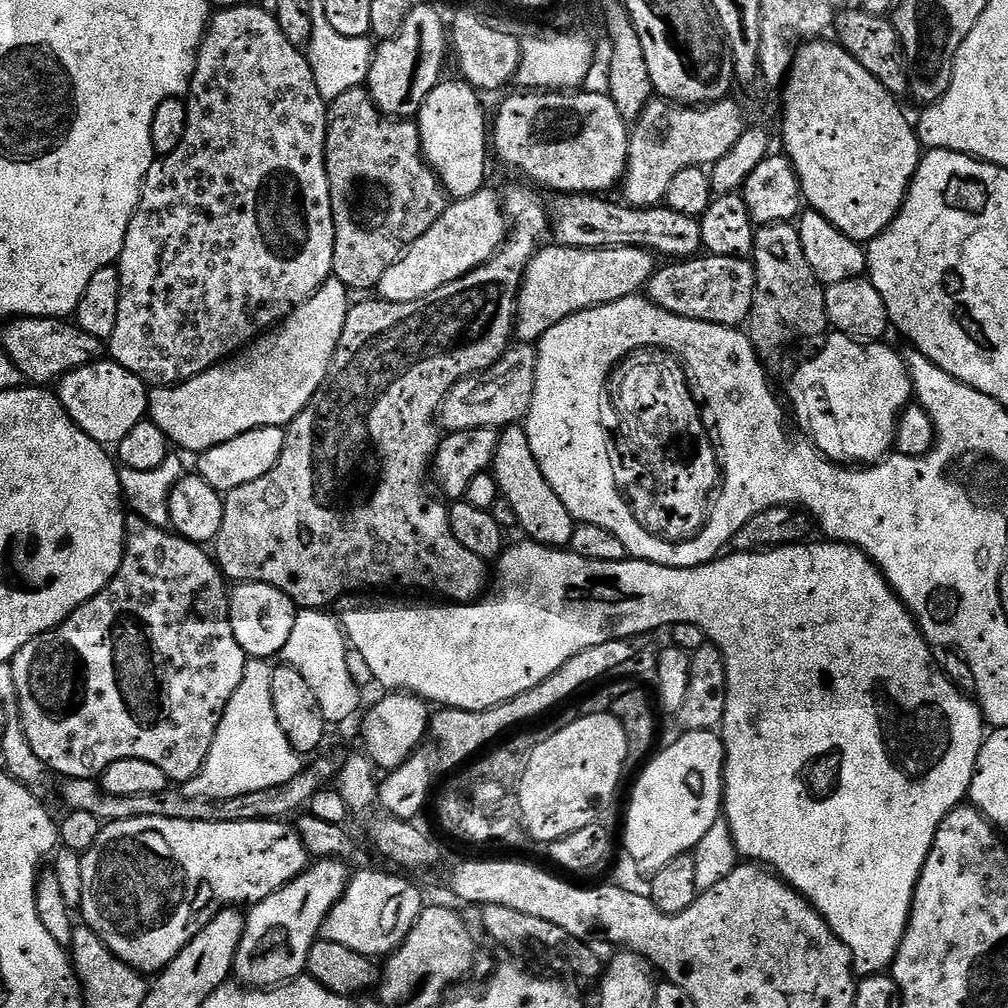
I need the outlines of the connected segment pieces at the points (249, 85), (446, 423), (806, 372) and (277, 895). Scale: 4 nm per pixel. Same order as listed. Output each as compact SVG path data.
M237 3L235 8L221 7L209 19L208 31L204 34L204 41L200 43L200 53L196 59L196 69L192 85L188 88L186 97L188 105L188 121L186 122L186 138L168 156L161 156L152 161L150 170L144 179L144 189L140 195L140 204L136 207L134 218L126 230L126 242L122 246L122 254L118 261L120 269L120 297L118 298L118 323L114 326L114 334L106 342L107 355L118 366L130 370L139 380L143 380L145 385L157 388L171 388L174 384L185 384L190 378L210 370L214 365L221 364L236 355L237 352L248 347L253 340L265 335L277 324L284 321L302 302L306 302L318 291L325 282L332 276L332 263L334 262L334 218L332 217L332 199L330 198L330 182L326 174L326 158L324 157L324 147L326 146L326 134L328 133L328 104L322 98L318 90L318 82L314 78L314 70L310 66L307 55L301 49L286 39L286 34L282 34L282 26L278 26L275 15L264 8L255 8L252 4Z
M523 342L509 347L493 368L483 375L467 376L446 394L440 406L439 423L448 432L465 432L475 428L503 430L509 424L520 424L530 410L536 381L537 349Z
M832 334L823 341L824 349L817 354L813 360L808 360L796 372L796 384L804 391L804 396L800 396L796 400L796 404L800 407L800 416L808 423L808 432L811 443L815 444L816 449L829 460L841 466L871 466L887 457L893 451L896 443L896 427L900 421L900 415L904 413L904 409L908 407L914 396L912 387L912 375L908 373L908 366L903 355L899 356L892 348L887 348L884 342L868 342L864 343L853 340L850 336L842 336Z
M317 859L309 863L307 870L301 876L282 886L282 890L270 894L270 898L247 909L242 942L238 942L238 954L234 958L232 967L235 979L241 985L249 988L276 988L280 984L296 979L307 969L310 946L314 946L314 942L321 939L320 931L330 910L340 901L342 894L348 888L350 879L348 868L349 865L342 860Z

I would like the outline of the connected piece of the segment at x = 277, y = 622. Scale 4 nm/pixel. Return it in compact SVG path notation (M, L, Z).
M237 583L230 592L230 618L234 626L234 638L238 638L238 646L242 646L250 658L257 660L268 660L283 653L286 638L290 638L290 630L294 630L297 611L292 599L274 586Z

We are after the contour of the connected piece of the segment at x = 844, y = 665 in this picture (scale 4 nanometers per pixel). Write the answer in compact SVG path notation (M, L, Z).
M523 542L505 547L500 553L494 564L494 583L490 591L483 598L471 604L457 604L455 602L436 602L440 604L399 604L396 600L363 600L363 595L349 594L339 601L338 619L340 627L344 629L344 635L351 647L362 658L366 658L366 666L370 666L370 674L377 685L381 684L384 690L392 692L406 692L413 696L420 697L425 702L431 702L436 706L446 708L457 708L458 710L470 710L471 712L481 712L487 708L493 708L499 704L505 704L507 700L513 700L518 694L526 694L526 690L534 690L538 682L546 682L554 670L566 666L574 654L586 650L590 646L602 646L602 642L611 640L632 640L640 636L643 632L656 632L659 628L664 630L671 629L674 624L693 624L702 626L702 630L707 634L709 641L715 644L721 654L724 655L726 662L726 682L728 683L728 693L726 694L726 710L724 711L724 722L722 725L722 739L724 741L724 803L722 805L723 819L727 820L730 826L730 834L734 838L734 846L737 853L745 861L763 864L765 868L776 873L780 879L787 882L790 887L800 896L804 896L818 910L821 918L828 923L830 930L845 946L852 951L852 967L861 977L884 974L891 969L894 958L898 954L898 946L904 940L904 931L908 929L908 915L912 909L912 899L918 878L924 869L926 858L932 849L934 838L938 834L938 826L955 808L961 807L965 803L966 797L972 790L972 779L976 773L976 763L978 754L982 750L986 739L986 721L984 713L981 712L979 703L971 695L965 694L949 682L943 671L932 661L933 649L927 640L924 639L920 632L920 626L916 623L916 617L909 612L907 606L900 601L899 596L892 591L888 585L888 580L880 573L880 568L867 556L860 548L854 547L853 544L841 544L839 542L823 542L824 544L785 544L783 548L770 548L758 552L738 552L733 551L732 556L729 554L721 555L719 558L712 560L708 564L703 564L697 568L671 568L670 566L658 566L654 562L645 560L619 560L618 562L594 562L590 558L582 558L576 552L562 548L547 548L544 544L535 542Z

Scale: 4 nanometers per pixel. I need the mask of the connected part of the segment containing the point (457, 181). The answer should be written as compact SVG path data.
M441 79L422 102L418 123L424 147L424 158L436 172L452 200L470 198L470 194L485 187L484 175L488 172L490 156L490 124L484 121L484 108L480 105L481 93L467 80Z

